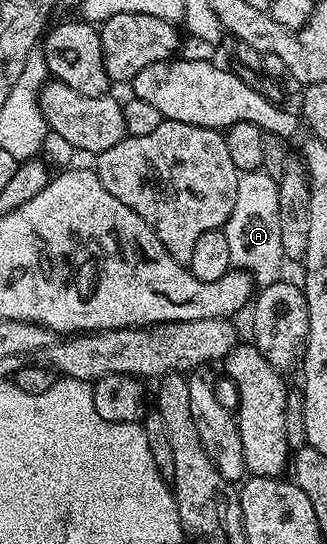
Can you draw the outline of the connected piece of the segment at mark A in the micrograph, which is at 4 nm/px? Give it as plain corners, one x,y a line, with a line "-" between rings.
262,169
244,171
237,185
237,205
227,218
225,230
229,237
232,268
248,271
256,284
280,282
279,270
285,266
281,247
281,226
278,220
278,182

